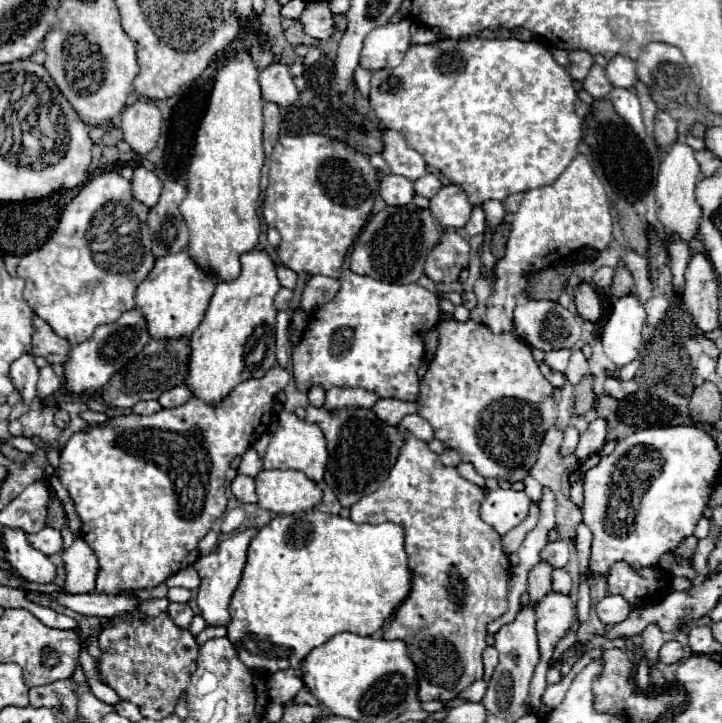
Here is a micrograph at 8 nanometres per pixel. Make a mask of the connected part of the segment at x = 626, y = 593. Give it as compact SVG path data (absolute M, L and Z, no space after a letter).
M616 563L614 571L610 571L606 583L610 593L626 597L632 605L638 605L648 593L664 587L668 577L662 569L646 569L646 571L630 571L626 563Z

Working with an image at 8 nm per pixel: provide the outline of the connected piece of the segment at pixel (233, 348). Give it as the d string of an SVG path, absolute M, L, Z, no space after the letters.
M254 249L240 257L242 273L232 279L216 285L216 291L210 299L210 305L206 309L206 315L198 329L190 335L190 375L186 379L186 385L192 389L192 393L206 403L218 403L224 395L232 391L238 383L250 379L250 377L262 377L274 363L276 363L276 307L274 297L280 291L280 281L276 275L276 263L270 257L266 249Z

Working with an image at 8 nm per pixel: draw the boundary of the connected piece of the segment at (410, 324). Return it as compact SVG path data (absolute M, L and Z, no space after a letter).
M350 269L340 275L340 291L338 295L326 303L322 309L314 311L308 327L302 333L302 341L294 347L292 353L292 375L300 389L310 389L310 385L318 383L324 389L328 387L364 387L374 391L380 397L394 397L404 401L416 401L418 387L418 367L424 359L424 335L430 327L436 327L440 321L438 299L428 289L410 283L382 283L378 279L370 279L366 275L354 275Z

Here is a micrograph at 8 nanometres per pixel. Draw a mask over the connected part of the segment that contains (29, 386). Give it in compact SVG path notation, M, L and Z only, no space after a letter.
M24 355L22 359L14 361L10 367L10 381L14 389L20 393L22 403L32 405L34 399L38 397L36 391L36 381L38 381L38 367L34 365L32 355Z

